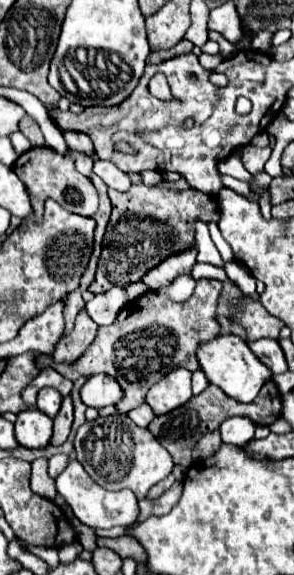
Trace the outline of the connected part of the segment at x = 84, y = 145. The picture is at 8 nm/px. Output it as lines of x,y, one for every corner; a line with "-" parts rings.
63,130
61,134
63,134
63,138
65,138
65,142
67,142
69,148
79,150
79,152
85,152
85,154
93,152
93,142
89,140
87,134
83,134
83,132
73,132
73,130

